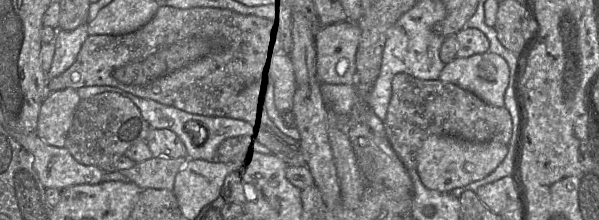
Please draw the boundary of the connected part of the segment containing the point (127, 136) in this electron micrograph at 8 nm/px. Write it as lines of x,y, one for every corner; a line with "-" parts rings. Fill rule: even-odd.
103,92
80,101
66,140
67,149
84,165
97,166
105,172
116,171
118,159
138,142
145,142
151,127
133,102
116,93

